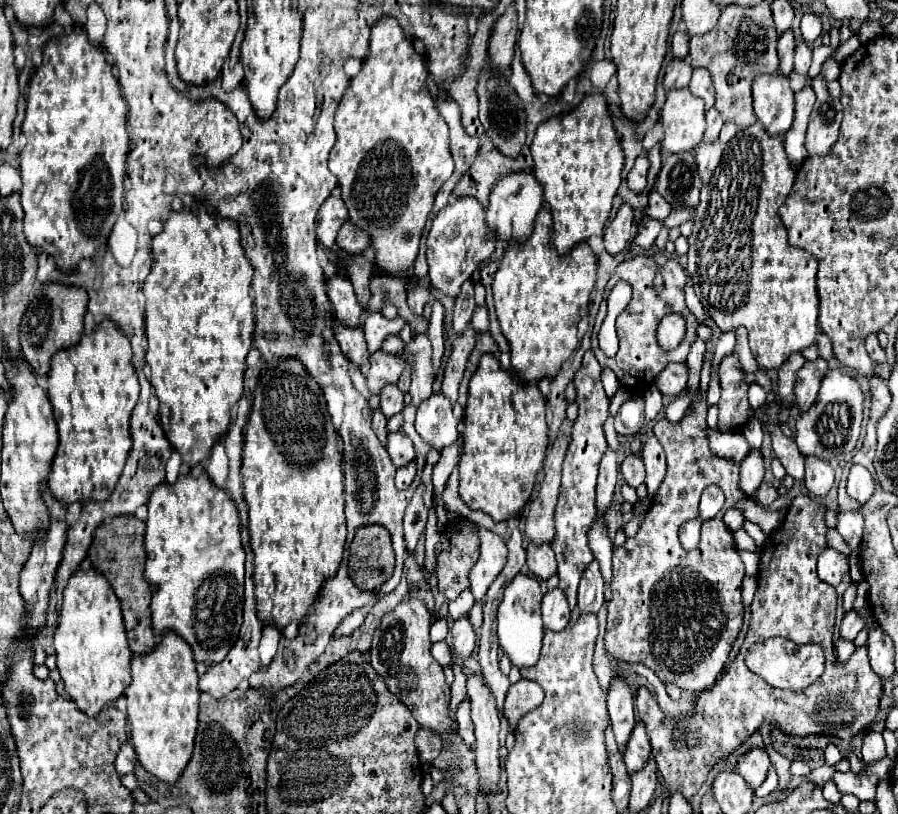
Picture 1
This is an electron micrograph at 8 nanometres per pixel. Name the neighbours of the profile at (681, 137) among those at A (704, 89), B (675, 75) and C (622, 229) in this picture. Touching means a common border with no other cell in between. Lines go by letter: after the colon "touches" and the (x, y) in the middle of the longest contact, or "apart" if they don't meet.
A: touches (698, 96)
B: touches (677, 88)
C: apart

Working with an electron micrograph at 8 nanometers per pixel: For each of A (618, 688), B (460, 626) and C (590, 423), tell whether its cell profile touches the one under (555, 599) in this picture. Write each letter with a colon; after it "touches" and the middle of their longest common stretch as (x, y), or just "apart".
A: apart
B: apart
C: touches (566, 597)

